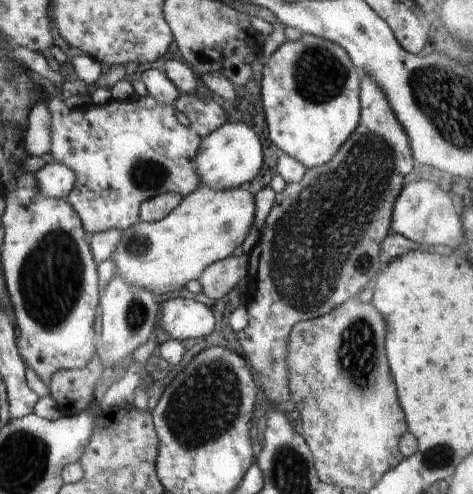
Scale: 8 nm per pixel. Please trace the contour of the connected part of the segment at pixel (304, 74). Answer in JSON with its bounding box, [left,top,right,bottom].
[261,34,361,169]

